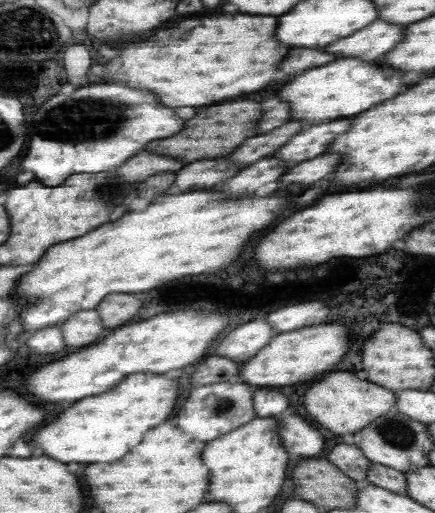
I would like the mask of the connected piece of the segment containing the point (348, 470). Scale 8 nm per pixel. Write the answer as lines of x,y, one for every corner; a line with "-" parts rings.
337,444
337,446
332,446
331,452
327,453
327,460
338,465
357,484
365,483
369,479
367,471
371,468
371,460
363,454
361,448
357,448
355,445

